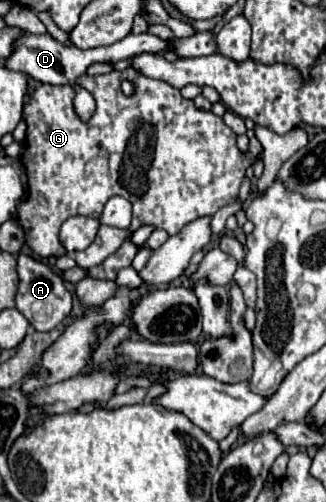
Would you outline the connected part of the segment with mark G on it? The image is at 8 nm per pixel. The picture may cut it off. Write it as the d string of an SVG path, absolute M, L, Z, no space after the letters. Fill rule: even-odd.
M134 68L100 76L84 74L76 80L76 84L86 88L96 100L96 110L88 122L80 120L74 110L76 92L72 86L42 84L34 90L24 106L28 132L26 148L20 160L26 166L30 194L28 200L18 206L18 214L20 226L26 232L26 244L32 248L34 254L42 258L60 258L64 254L62 244L58 244L58 230L62 222L70 216L100 218L106 202L112 196L122 196L132 204L130 230L100 226L94 244L90 244L90 248L84 252L76 252L76 262L82 268L102 264L112 252L116 252L116 248L120 248L130 232L138 230L144 224L152 224L154 228L162 228L168 234L176 234L192 220L212 216L216 210L238 198L240 184L246 178L246 170L254 162L254 158L238 150L236 134L222 122L222 118L212 112L194 108L192 100L182 98L178 88L164 84L164 80L152 80ZM122 80L132 80L136 84L134 96L128 98L122 94Z

